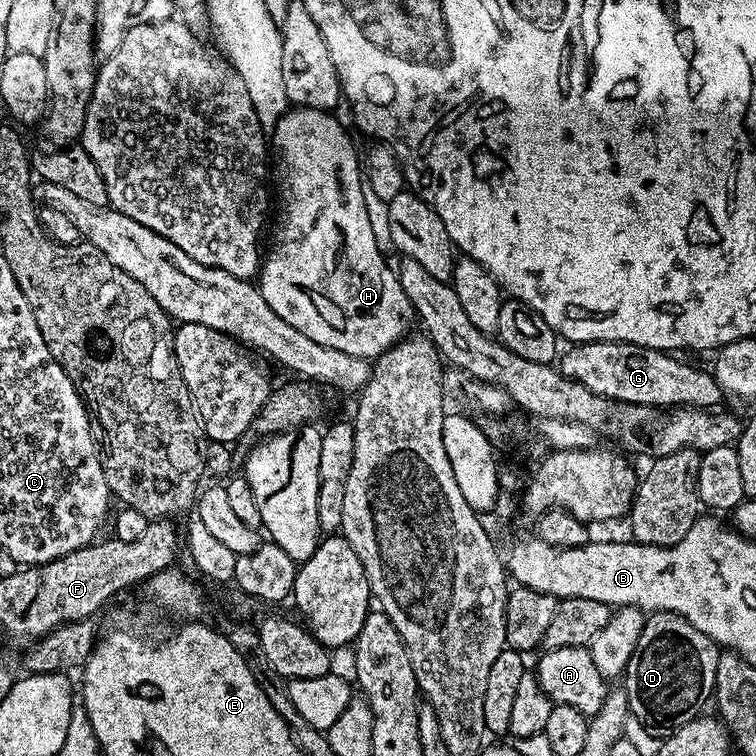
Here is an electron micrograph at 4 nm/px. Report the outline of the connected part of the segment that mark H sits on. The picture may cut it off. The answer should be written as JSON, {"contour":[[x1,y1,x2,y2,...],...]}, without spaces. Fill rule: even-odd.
{"contour":[[293,107,275,125,274,172,275,175,276,172,280,175,280,181,276,184,277,190,280,191,280,217,276,220,276,237,273,238,268,252,266,248,266,255,260,265,258,287,262,298,266,298,266,302,270,302,270,310,274,310,274,314,278,314,278,318,286,318,286,322,290,322,290,326,294,326,294,330,302,330,302,334,314,338,314,342,322,342,322,346,330,346,334,350,342,350,346,354,375,358,404,339,409,331,408,323,413,323,414,313,412,303,406,298,393,265,388,265,386,256,378,250,373,229,370,227,369,215,366,214,366,204,363,202,363,188,366,184,362,179,362,160,359,155,356,157,356,148,352,145,351,138,344,133,343,126,335,120,334,116,327,111,318,109]]}

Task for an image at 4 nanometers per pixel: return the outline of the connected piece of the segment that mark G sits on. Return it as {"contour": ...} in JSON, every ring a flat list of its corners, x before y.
{"contour":[[621,340,573,343,565,352,563,349,559,353,558,367,566,378,586,386,586,390,622,404,645,404,659,410,666,410,666,407,670,410,675,406,712,410,726,396,711,371,699,372,694,365,675,360,667,351]]}

